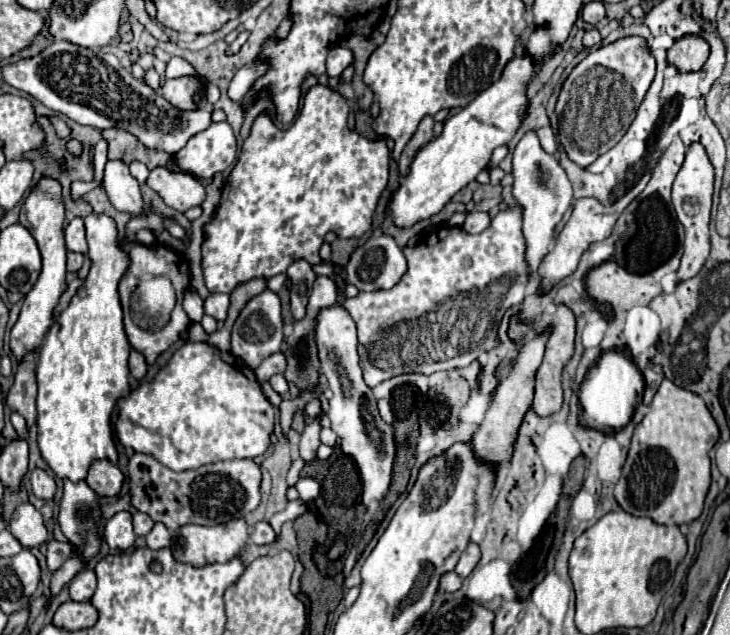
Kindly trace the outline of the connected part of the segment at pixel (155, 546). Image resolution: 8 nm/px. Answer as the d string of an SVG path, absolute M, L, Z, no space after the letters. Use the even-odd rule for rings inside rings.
M154 524L154 528L146 534L146 544L150 550L160 550L170 546L170 532L164 524Z

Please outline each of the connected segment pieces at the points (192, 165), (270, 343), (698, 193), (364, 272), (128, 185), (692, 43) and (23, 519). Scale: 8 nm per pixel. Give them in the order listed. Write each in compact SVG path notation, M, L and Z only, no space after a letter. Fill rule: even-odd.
M212 122L206 132L192 136L188 144L174 154L182 172L200 180L210 180L214 172L222 172L236 160L236 138L230 134L228 122Z
M264 290L254 296L240 312L232 328L232 354L244 360L250 368L256 368L264 358L276 354L282 348L282 316L280 316L280 298L272 290Z
M692 144L686 152L686 160L682 164L682 170L678 172L674 186L672 186L672 204L678 214L678 220L684 224L684 256L678 268L678 278L688 280L700 272L704 266L708 254L710 254L710 236L708 236L708 224L711 219L712 186L714 186L714 170L706 156L706 150L702 144Z
M372 236L360 246L346 270L346 282L362 292L390 290L406 272L406 258L392 236Z
M108 160L104 166L104 188L110 202L132 216L142 214L142 196L138 180L130 174L130 168L122 160Z
M684 36L668 50L668 62L680 72L698 72L710 56L710 46L700 36Z
M22 502L14 510L10 518L10 532L20 540L22 546L40 546L48 536L40 510L36 510L30 502Z

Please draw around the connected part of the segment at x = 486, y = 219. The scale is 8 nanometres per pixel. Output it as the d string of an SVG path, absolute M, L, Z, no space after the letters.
M470 212L462 224L462 228L470 234L480 234L490 226L490 216L486 212Z

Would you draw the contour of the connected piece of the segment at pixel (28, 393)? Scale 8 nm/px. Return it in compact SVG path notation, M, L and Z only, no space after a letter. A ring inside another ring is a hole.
M28 352L26 356L24 356L24 360L22 360L22 364L18 366L18 370L16 370L16 374L14 374L14 386L10 388L10 392L8 392L8 406L10 406L10 410L14 410L14 412L18 412L24 420L26 420L26 426L30 428L34 422L36 422L36 352Z

